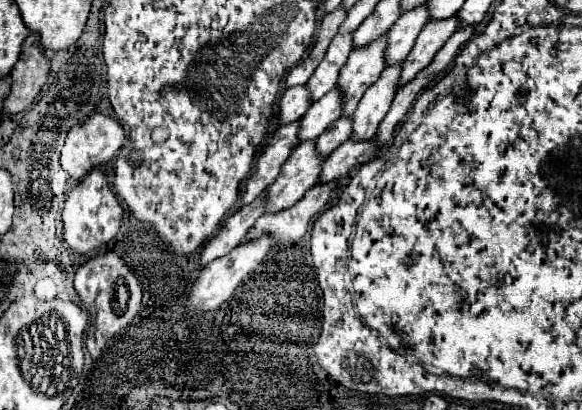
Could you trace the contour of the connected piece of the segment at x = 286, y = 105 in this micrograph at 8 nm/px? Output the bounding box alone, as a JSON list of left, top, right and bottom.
[279,84,313,124]

